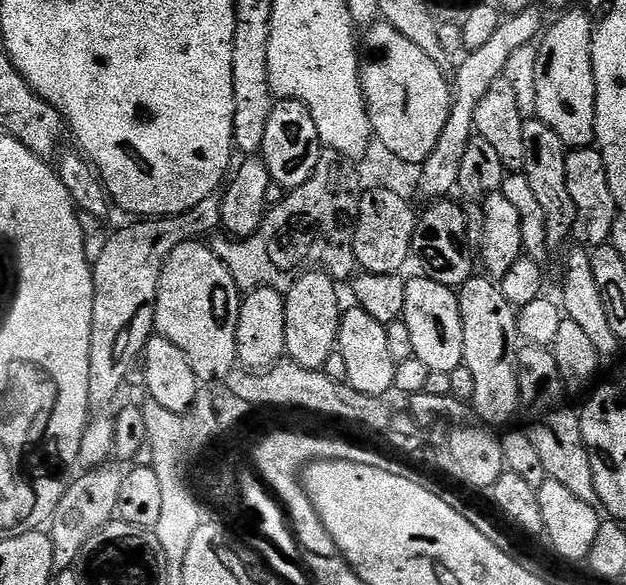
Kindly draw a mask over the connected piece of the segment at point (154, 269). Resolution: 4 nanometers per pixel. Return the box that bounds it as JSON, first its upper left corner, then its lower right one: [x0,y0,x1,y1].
[88,193,222,413]

